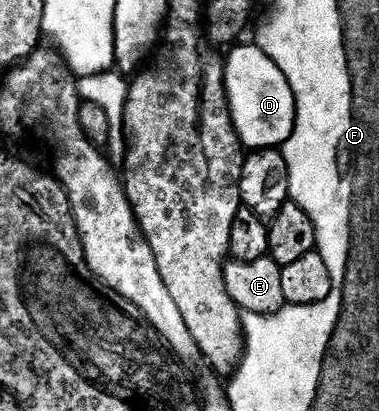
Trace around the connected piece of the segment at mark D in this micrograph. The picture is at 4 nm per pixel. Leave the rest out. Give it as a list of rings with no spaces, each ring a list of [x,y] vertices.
[[[240,43],[235,46],[231,50],[232,53],[229,57],[226,57],[224,61],[224,86],[226,87],[226,91],[228,92],[228,106],[230,107],[230,111],[232,112],[232,122],[234,123],[234,127],[236,128],[236,134],[240,136],[241,145],[247,147],[249,150],[255,151],[257,149],[275,149],[277,147],[283,146],[284,142],[290,139],[290,135],[294,131],[294,123],[296,122],[296,96],[294,95],[294,91],[290,87],[290,83],[286,79],[286,75],[284,72],[280,70],[279,65],[274,63],[274,59],[272,57],[267,57],[264,53],[263,48],[259,44],[256,45],[244,45],[245,43]]]

